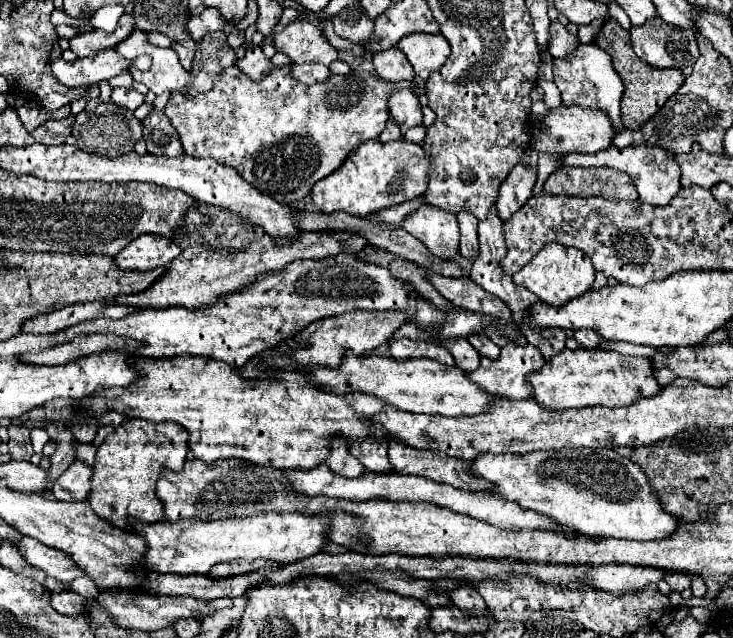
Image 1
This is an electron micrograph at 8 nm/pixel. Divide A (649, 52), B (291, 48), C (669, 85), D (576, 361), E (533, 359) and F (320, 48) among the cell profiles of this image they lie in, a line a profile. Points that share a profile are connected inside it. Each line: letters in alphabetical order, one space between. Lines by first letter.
A
B F
C
D
E

